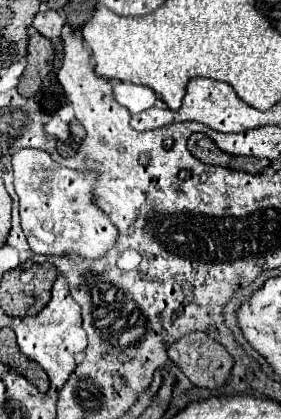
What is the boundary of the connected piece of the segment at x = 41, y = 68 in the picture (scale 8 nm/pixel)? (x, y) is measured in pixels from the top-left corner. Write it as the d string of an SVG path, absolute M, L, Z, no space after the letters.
M38 32L30 34L30 44L28 44L28 66L26 72L20 78L18 84L18 92L24 98L30 98L38 92L40 84L44 82L44 78L54 70L54 46L48 38L40 36Z

